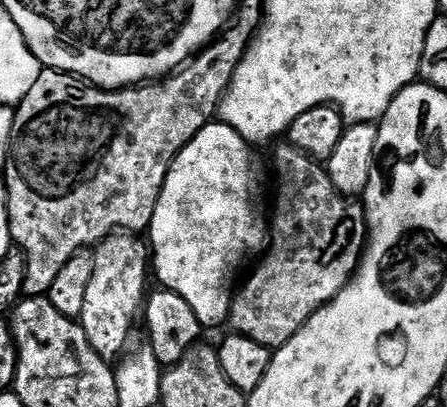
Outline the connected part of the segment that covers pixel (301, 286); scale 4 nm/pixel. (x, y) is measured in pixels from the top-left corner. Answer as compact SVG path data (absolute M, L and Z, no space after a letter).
M281 144L273 153L277 202L271 205L267 248L245 286L243 281L236 290L228 319L234 334L255 339L271 351L286 345L315 311L347 287L357 272L367 240L364 204L344 197L331 183L329 170L322 162L299 151L299 147Z

